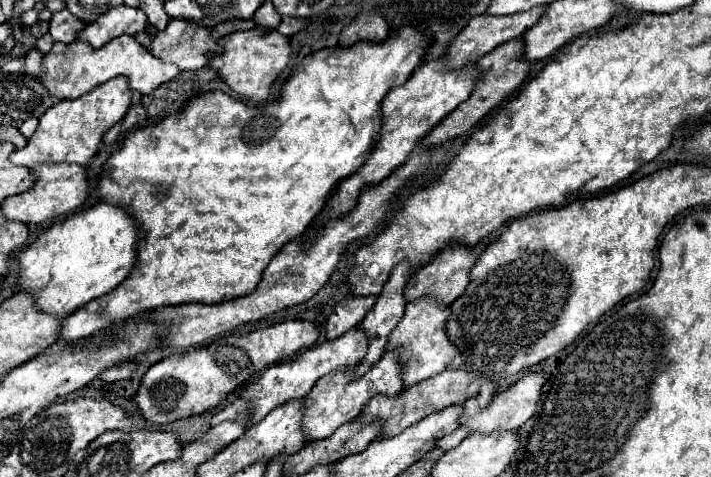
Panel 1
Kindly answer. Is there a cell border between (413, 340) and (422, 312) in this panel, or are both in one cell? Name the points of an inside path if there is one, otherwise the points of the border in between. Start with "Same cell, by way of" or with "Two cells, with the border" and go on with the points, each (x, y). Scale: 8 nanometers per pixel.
Same cell, by way of (416, 323)

